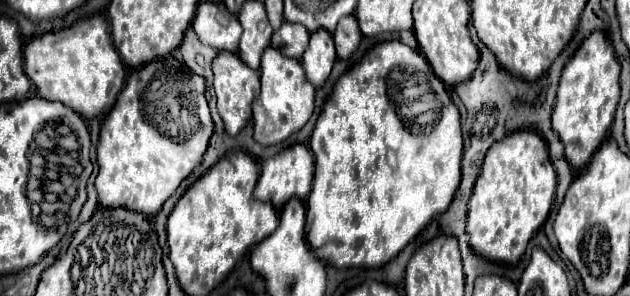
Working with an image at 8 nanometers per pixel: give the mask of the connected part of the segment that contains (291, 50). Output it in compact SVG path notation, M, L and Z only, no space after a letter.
M283 22L283 26L277 32L273 32L273 38L271 38L271 46L275 50L295 60L301 60L307 44L309 44L307 28L293 22Z

